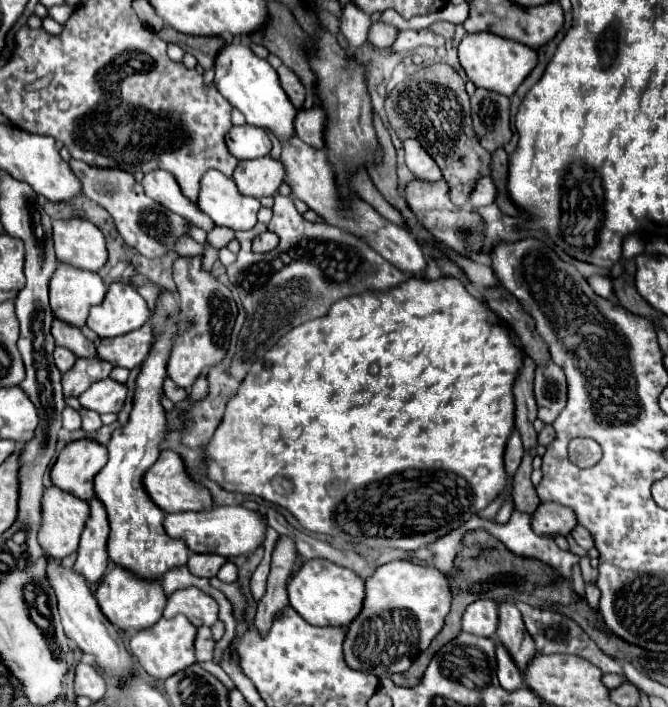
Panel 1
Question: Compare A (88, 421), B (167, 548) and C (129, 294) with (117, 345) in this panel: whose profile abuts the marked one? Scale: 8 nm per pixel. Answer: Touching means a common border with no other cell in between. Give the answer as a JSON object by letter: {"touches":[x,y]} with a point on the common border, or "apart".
{"A":"apart","B":{"touches":[151,342]},"C":{"touches":[123,334]}}

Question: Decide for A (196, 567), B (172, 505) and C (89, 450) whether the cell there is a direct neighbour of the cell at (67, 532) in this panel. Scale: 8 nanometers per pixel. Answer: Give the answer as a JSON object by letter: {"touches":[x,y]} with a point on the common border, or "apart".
{"A":"apart","B":"apart","C":{"touches":[70,492]}}

